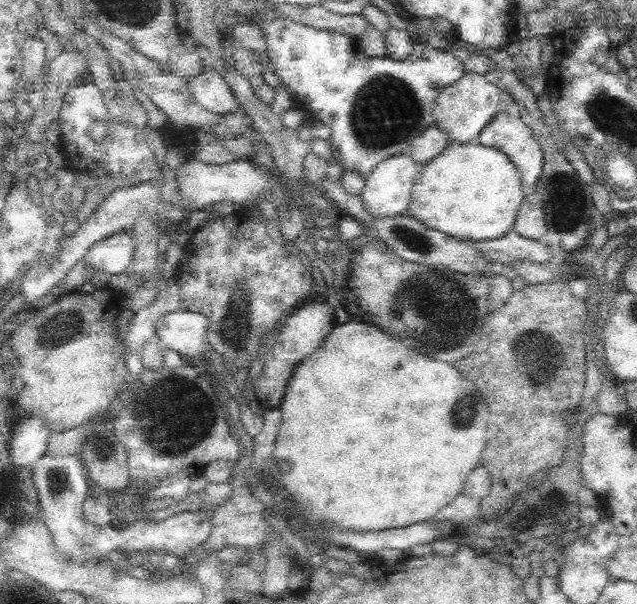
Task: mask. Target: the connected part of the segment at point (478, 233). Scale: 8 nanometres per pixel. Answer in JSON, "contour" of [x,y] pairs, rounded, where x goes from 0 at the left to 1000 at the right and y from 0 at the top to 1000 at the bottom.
{"contour":[[[708,235],[658,278],[639,354],[673,379],[744,401],[783,396],[804,379],[824,311],[812,278],[786,250],[750,235]]]}

